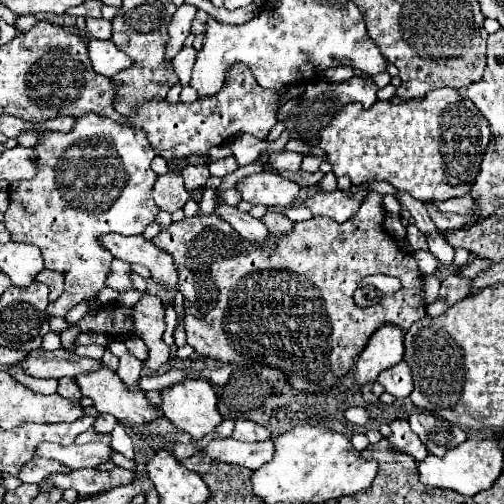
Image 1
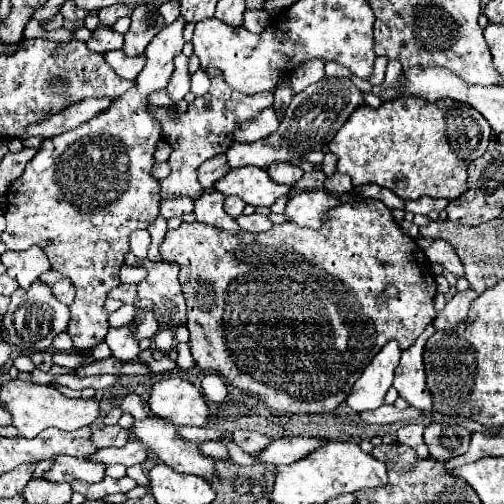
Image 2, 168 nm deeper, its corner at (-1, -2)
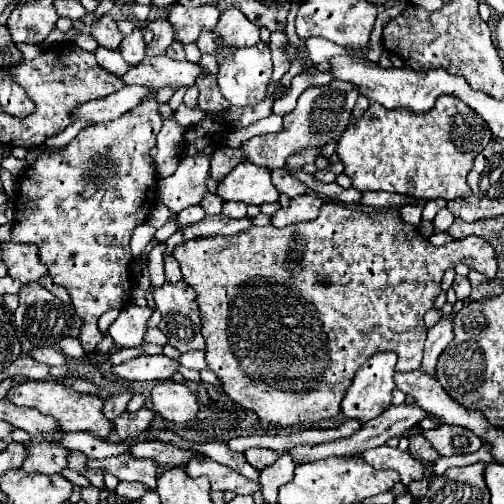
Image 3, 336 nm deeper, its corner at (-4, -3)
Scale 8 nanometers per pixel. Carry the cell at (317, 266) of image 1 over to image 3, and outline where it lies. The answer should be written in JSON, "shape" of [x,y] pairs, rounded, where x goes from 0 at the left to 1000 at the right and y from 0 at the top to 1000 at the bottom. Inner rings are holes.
{"shape":[[[645,401],[633,417],[633,429],[617,440],[589,440],[581,448],[546,452],[546,448],[498,448],[494,456],[462,468],[427,468],[427,472],[391,472],[379,480],[363,480],[343,500],[347,516],[359,528],[363,556],[387,575],[391,603],[399,615],[399,663],[411,679],[411,722],[415,730],[435,746],[442,758],[446,782],[482,813],[506,817],[518,837],[526,841],[554,841],[554,845],[589,845],[589,841],[625,841],[633,833],[653,833],[673,821],[673,798],[681,794],[681,782],[688,778],[688,766],[696,762],[696,750],[712,726],[736,710],[736,702],[756,694],[780,694],[788,698],[788,738],[815,738],[835,726],[839,706],[839,683],[843,683],[843,639],[839,623],[859,611],[859,595],[875,579],[875,556],[879,544],[891,532],[903,532],[907,524],[927,524],[927,532],[954,540],[966,552],[982,552],[986,544],[986,508],[970,480],[962,480],[950,468],[927,468],[919,476],[899,476],[879,488],[859,488],[819,444],[808,444],[796,437],[792,417],[708,417],[665,401]]]}

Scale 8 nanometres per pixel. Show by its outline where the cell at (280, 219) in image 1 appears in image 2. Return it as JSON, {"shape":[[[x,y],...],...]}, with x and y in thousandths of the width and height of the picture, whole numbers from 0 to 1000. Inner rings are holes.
{"shape":[[[512,423],[476,427],[476,431],[468,431],[468,438],[484,458],[496,458],[496,462],[524,462],[540,450],[540,438],[528,427],[512,427]]]}

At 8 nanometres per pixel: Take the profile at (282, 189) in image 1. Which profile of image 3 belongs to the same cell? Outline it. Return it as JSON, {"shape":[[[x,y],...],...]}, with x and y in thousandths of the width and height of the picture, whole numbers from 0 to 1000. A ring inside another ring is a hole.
{"shape":[[[490,317],[466,329],[450,345],[450,353],[435,361],[431,389],[438,389],[446,401],[462,397],[462,401],[506,405],[506,409],[554,397],[554,381],[538,365],[538,341]]]}

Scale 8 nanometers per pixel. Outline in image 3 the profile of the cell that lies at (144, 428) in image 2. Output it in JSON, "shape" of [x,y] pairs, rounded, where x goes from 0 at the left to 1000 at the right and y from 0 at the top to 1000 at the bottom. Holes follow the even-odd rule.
{"shape":[[[419,909],[407,913],[379,913],[379,921],[371,921],[367,937],[383,948],[391,944],[411,944],[419,952],[419,972],[458,972],[466,980],[506,980],[518,972],[514,956],[498,956],[486,944],[478,944],[474,937],[466,937],[454,925],[442,925]]]}

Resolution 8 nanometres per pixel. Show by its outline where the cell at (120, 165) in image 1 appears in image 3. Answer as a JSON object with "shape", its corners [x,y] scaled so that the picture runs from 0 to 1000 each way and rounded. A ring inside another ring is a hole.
{"shape":[[[300,179],[300,194],[256,218],[232,238],[185,246],[161,258],[141,286],[121,302],[85,302],[65,329],[38,353],[38,385],[30,397],[34,437],[22,456],[22,480],[54,480],[77,488],[77,512],[93,528],[97,548],[109,563],[133,571],[149,619],[165,631],[169,647],[161,655],[161,683],[169,698],[188,694],[196,675],[204,671],[192,651],[192,635],[216,611],[248,611],[260,599],[260,548],[256,524],[264,516],[256,472],[260,460],[292,440],[292,429],[308,405],[308,329],[296,298],[308,290],[308,274],[319,258],[319,230],[312,222],[308,179]]]}

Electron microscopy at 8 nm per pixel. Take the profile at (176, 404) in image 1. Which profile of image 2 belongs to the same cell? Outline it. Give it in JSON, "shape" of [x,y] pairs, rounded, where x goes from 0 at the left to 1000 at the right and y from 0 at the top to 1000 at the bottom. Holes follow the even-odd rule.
{"shape":[[[337,748],[306,760],[294,804],[306,823],[345,843],[405,847],[417,831],[413,800],[401,776],[369,752]]]}

